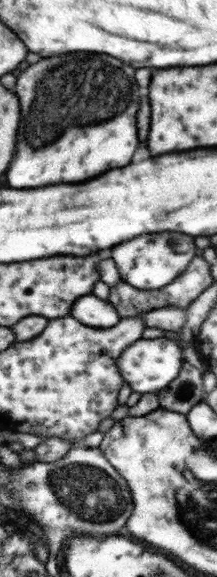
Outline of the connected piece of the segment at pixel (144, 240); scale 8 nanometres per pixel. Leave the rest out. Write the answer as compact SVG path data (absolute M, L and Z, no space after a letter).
M145 233L143 237L135 237L135 241L127 241L123 245L117 245L113 249L112 258L120 273L120 279L125 280L135 289L143 291L157 291L173 283L175 279L186 271L187 267L197 255L195 237L189 237L185 233Z

